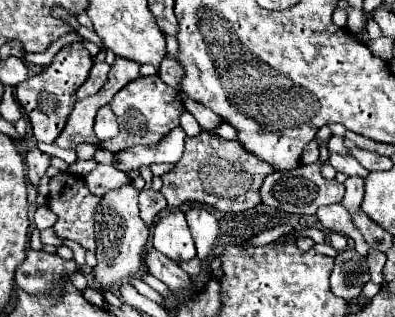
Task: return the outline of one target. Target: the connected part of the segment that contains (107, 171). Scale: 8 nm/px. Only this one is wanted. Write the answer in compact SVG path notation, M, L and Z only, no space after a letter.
M98 165L92 173L88 173L84 177L84 181L86 181L88 189L98 197L106 195L106 191L114 191L116 187L122 187L122 185L130 183L128 175L118 171L112 165Z

